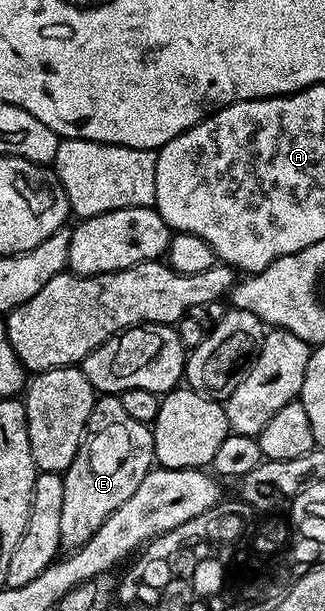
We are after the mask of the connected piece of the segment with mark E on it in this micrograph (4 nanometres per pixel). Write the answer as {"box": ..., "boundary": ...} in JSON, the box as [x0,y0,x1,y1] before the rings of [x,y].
{"box":[61,396,155,551],"boundary":[[[97,396],[88,420],[88,432],[84,435],[84,442],[80,444],[74,463],[70,463],[70,467],[62,475],[65,491],[62,500],[61,546],[65,550],[75,551],[86,544],[94,531],[98,531],[98,527],[102,527],[102,523],[106,523],[106,519],[110,519],[110,515],[118,511],[118,507],[122,507],[122,503],[126,503],[126,499],[130,499],[134,491],[138,491],[138,483],[142,483],[142,479],[146,479],[148,472],[154,468],[155,456],[151,428],[138,423],[138,419],[130,419],[119,396]]]}

